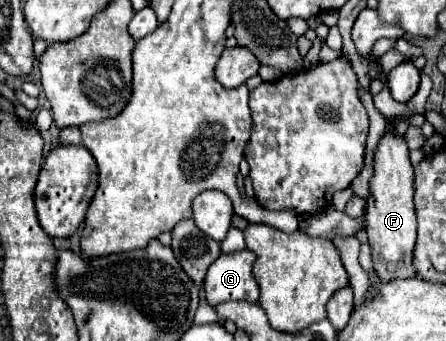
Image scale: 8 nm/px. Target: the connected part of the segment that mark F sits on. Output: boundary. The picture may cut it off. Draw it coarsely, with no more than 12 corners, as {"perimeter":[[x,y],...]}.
{"perimeter":[[396,117],[374,153],[366,233],[382,281],[416,277],[414,167]]}

